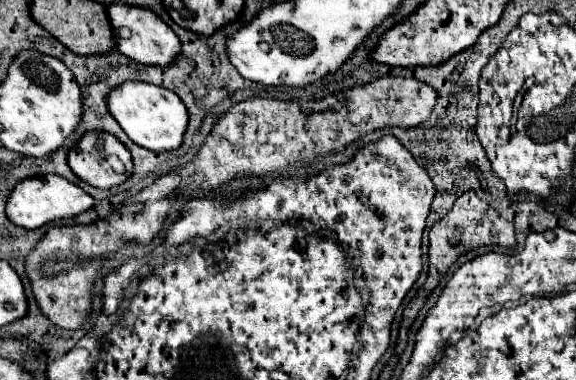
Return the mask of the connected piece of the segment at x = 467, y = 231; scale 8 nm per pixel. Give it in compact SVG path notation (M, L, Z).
M464 192L454 208L432 226L430 230L430 260L428 260L428 282L424 284L420 292L420 302L424 304L424 300L430 296L430 292L438 286L440 278L448 272L448 268L466 252L476 250L480 246L504 246L504 248L514 248L516 246L516 238L514 238L514 224L506 222L494 208L490 208L486 202L482 202L476 192Z

